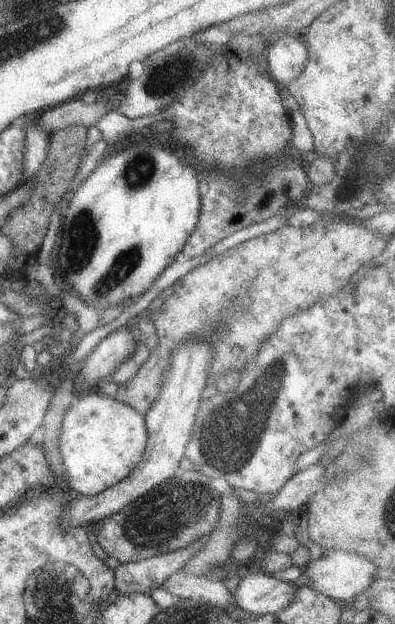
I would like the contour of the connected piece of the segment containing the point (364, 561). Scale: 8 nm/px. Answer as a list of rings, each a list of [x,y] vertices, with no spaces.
[[[324,550],[316,560],[310,560],[303,569],[308,583],[306,586],[315,592],[332,598],[335,602],[351,603],[353,597],[364,591],[375,579],[374,571],[378,569],[368,558],[355,553],[338,550]]]

